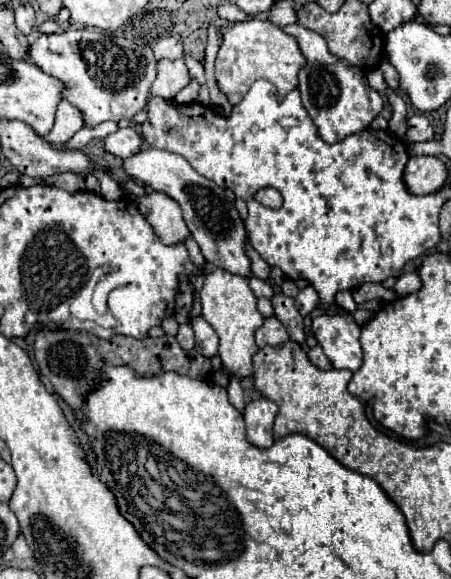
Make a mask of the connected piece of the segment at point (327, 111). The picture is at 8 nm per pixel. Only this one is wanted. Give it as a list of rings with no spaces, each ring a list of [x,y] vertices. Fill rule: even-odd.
[[[296,23],[286,25],[284,31],[298,41],[300,51],[308,61],[298,73],[298,91],[302,95],[304,109],[318,127],[320,137],[332,145],[346,139],[352,133],[370,127],[374,117],[382,111],[384,101],[380,93],[368,85],[364,71],[360,71],[360,67],[352,67],[346,59],[332,55],[326,47],[326,41],[318,33],[304,29],[302,25]]]

